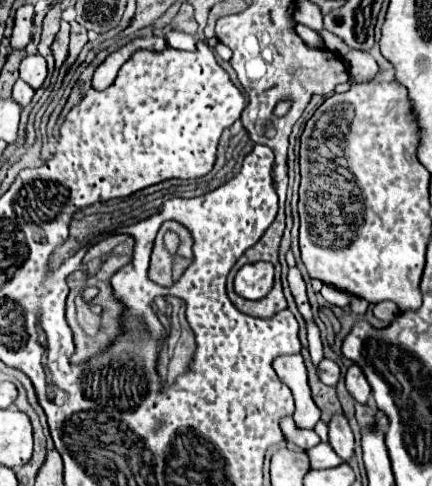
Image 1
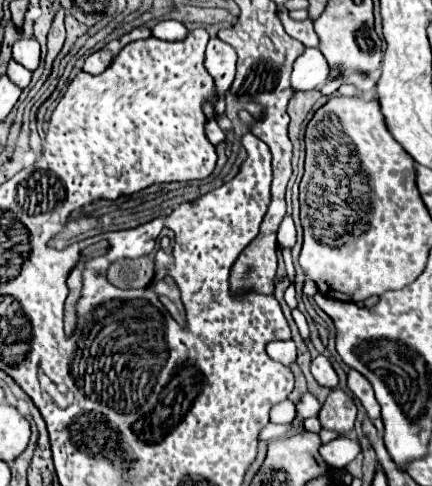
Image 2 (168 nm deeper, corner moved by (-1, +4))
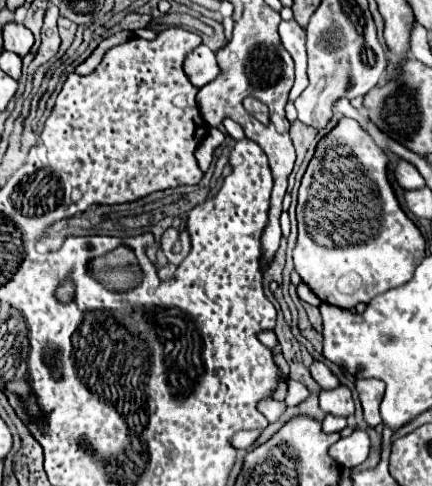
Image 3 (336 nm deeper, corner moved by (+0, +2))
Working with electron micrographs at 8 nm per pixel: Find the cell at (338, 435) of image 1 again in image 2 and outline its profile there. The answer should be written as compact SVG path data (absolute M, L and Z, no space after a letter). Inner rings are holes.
M332 389L330 395L326 397L318 417L320 417L324 429L332 429L332 431L344 435L346 431L350 431L354 427L356 403L348 393L344 393L340 389L338 391Z

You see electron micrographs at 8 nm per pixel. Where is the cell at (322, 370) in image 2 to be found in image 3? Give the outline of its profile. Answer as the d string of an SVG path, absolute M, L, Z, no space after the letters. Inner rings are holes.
M313 361L313 365L309 367L309 371L311 371L313 379L315 379L323 389L335 389L337 385L341 385L339 379L337 379L337 377L329 371L329 367L323 365L321 361Z

